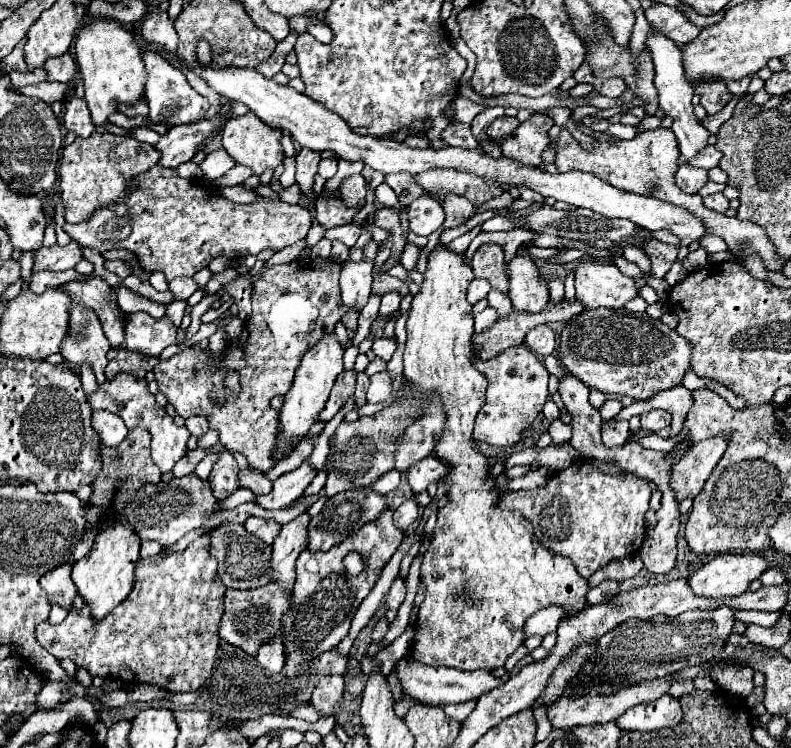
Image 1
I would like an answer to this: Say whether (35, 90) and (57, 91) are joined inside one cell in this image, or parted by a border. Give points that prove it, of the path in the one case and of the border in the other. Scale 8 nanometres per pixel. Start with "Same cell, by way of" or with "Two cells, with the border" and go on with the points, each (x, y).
Same cell, by way of (46, 91)

